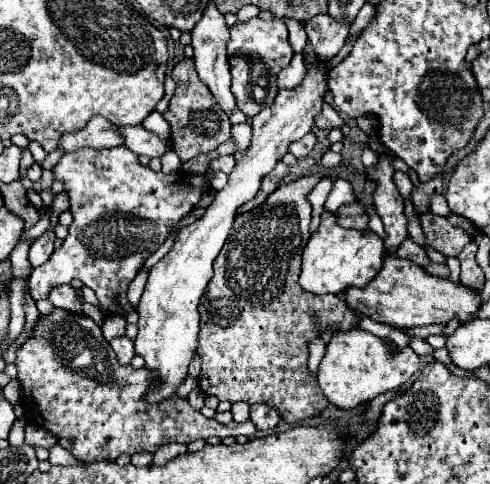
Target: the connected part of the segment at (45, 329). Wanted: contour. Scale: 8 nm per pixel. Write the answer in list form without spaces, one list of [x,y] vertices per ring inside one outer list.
[[[54,310],[50,316],[40,316],[38,322],[42,322],[42,334],[38,334],[38,324],[32,330],[32,336],[28,342],[18,350],[16,356],[16,368],[18,368],[18,382],[24,390],[26,402],[24,402],[24,414],[32,424],[42,426],[44,430],[52,432],[58,438],[58,444],[66,448],[70,454],[74,454],[78,460],[86,464],[94,464],[100,460],[114,462],[120,454],[136,454],[136,452],[148,452],[154,454],[160,446],[170,442],[190,444],[198,438],[206,440],[210,436],[226,438],[226,436],[238,436],[244,434],[252,438],[256,434],[254,426],[250,422],[238,424],[218,424],[214,418],[202,416],[198,410],[194,410],[186,398],[180,398],[176,392],[162,402],[148,404],[144,398],[148,390],[158,380],[148,368],[132,368],[132,366],[120,366],[116,360],[114,350],[104,340],[102,330],[94,324],[92,318],[82,314],[66,314],[66,310]]]

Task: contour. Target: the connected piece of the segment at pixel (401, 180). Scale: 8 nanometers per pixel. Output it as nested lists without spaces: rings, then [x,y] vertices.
[[[396,172],[396,186],[398,186],[398,190],[400,190],[400,194],[404,196],[404,198],[408,198],[410,200],[410,196],[412,196],[412,188],[414,188],[414,184],[410,182],[410,178],[408,178],[408,174],[404,174],[404,172]]]

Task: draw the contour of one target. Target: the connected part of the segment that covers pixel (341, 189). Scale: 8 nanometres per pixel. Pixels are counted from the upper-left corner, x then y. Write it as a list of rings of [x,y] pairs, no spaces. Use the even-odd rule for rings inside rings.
[[[336,180],[336,182],[334,182],[334,188],[332,188],[330,196],[328,196],[328,200],[324,202],[324,210],[334,214],[334,212],[336,212],[336,210],[338,210],[342,204],[352,202],[352,200],[354,200],[352,188],[348,188],[344,180]]]

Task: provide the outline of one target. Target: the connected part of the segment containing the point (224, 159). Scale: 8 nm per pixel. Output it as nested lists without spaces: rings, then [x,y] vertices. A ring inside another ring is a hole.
[[[218,156],[218,158],[212,160],[210,168],[212,168],[212,170],[222,170],[222,172],[228,174],[228,172],[234,168],[234,164],[236,164],[234,156]]]

